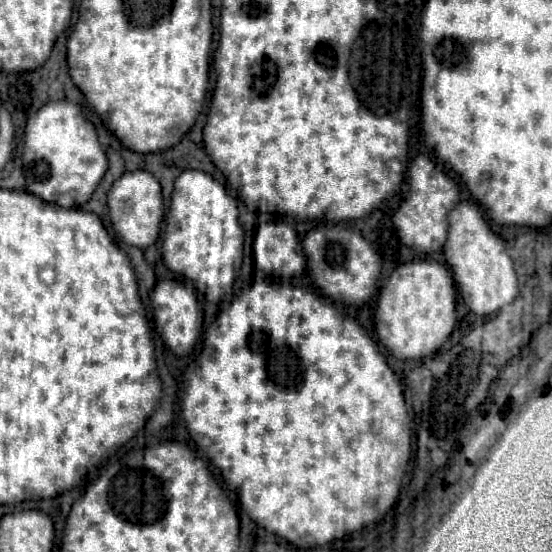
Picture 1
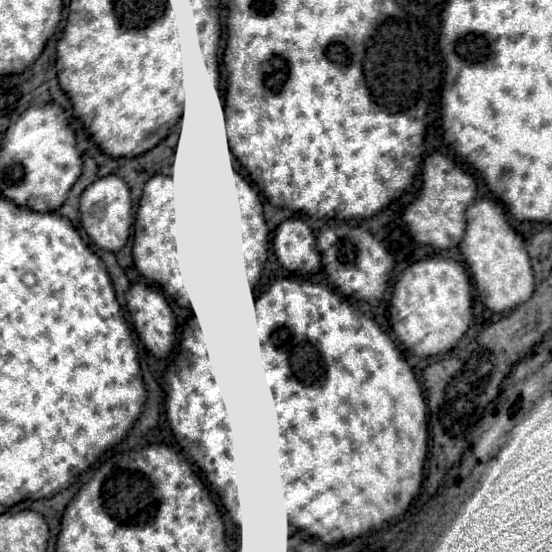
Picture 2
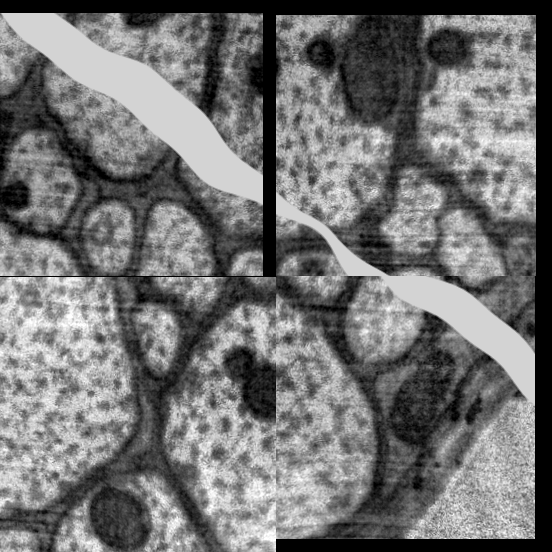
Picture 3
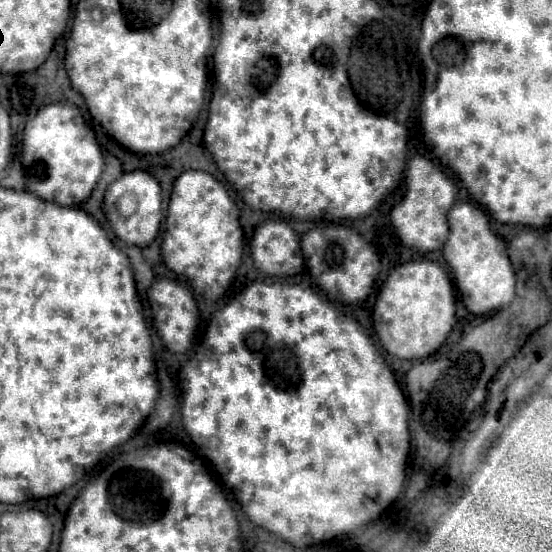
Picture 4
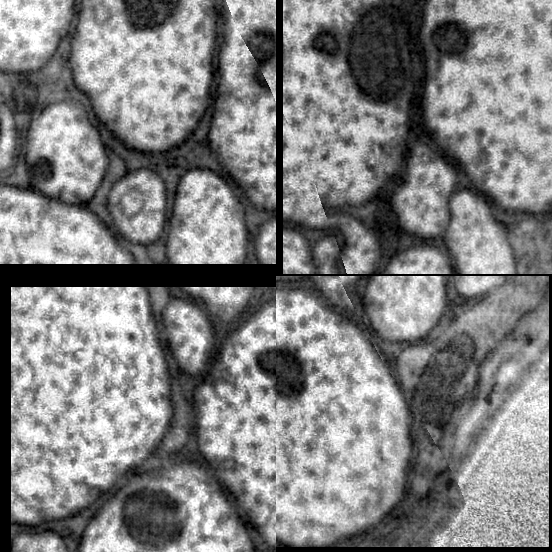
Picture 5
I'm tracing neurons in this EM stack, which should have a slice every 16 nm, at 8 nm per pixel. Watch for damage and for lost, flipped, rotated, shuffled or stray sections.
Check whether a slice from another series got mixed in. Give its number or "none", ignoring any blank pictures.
none

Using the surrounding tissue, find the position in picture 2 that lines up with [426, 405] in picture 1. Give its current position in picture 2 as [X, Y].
[442, 402]

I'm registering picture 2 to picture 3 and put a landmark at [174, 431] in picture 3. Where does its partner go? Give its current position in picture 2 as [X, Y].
[179, 406]

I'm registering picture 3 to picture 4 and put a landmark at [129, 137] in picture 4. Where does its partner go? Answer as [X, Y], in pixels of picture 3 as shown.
[105, 163]

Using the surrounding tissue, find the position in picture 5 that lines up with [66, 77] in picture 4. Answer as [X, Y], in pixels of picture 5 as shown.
[71, 76]

